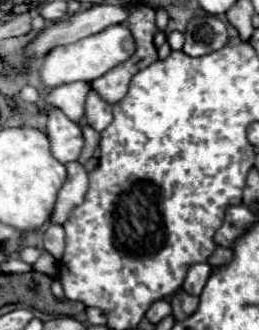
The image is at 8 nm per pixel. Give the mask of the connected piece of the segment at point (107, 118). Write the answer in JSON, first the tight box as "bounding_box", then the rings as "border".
{"bounding_box":[85,89,113,131],"border":[[[91,89],[89,95],[87,95],[87,101],[85,101],[85,117],[87,117],[89,125],[95,131],[103,131],[113,119],[111,113],[113,113],[113,105],[103,101],[99,97],[99,93],[95,89]]]}

